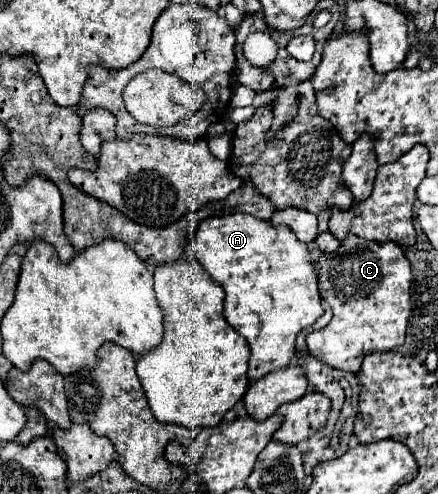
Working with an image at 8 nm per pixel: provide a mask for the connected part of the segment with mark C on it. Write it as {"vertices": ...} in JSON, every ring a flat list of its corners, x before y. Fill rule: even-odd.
{"vertices":[[349,234,335,254,321,254,315,268,321,298,333,308,331,322,307,334,307,348,315,358,339,370,359,372,367,354,391,352,403,344,411,316,413,274,399,244,379,244]]}

